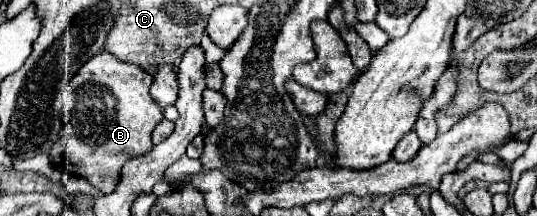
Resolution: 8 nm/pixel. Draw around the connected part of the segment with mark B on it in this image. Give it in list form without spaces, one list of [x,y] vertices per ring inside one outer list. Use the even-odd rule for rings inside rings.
[[[102,51],[94,55],[88,63],[84,63],[78,73],[72,77],[72,81],[64,87],[64,127],[60,131],[60,139],[50,149],[50,161],[60,171],[68,171],[74,175],[86,177],[94,187],[98,187],[104,195],[114,191],[120,169],[128,159],[134,159],[138,155],[144,155],[146,151],[152,151],[152,131],[162,121],[162,109],[154,103],[150,97],[150,85],[152,75],[144,71],[138,65],[130,65],[120,61],[118,57],[110,55],[108,51]]]

